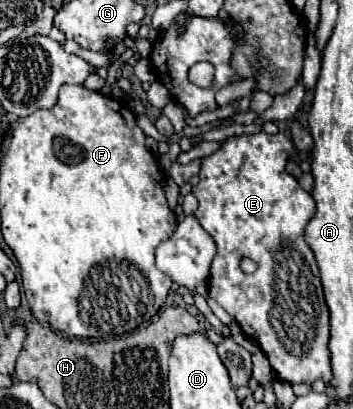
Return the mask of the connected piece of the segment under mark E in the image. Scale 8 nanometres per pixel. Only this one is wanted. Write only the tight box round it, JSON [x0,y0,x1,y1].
[193,132,333,386]

